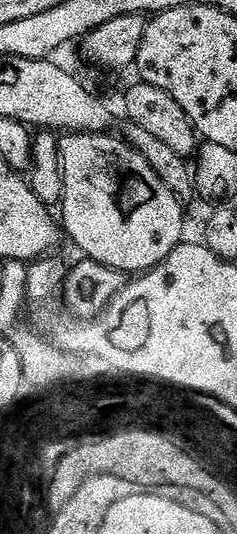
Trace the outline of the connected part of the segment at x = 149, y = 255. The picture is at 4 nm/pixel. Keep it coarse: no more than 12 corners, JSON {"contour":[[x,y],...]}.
{"contour":[[117,133],[58,139],[61,225],[137,276],[184,241],[183,203]]}

